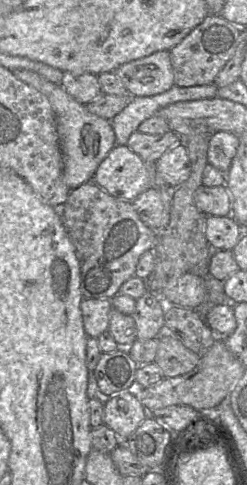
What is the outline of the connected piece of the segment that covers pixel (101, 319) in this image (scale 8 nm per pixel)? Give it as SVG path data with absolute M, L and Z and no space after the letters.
M84 298L81 301L83 327L89 337L98 338L108 330L111 299Z

